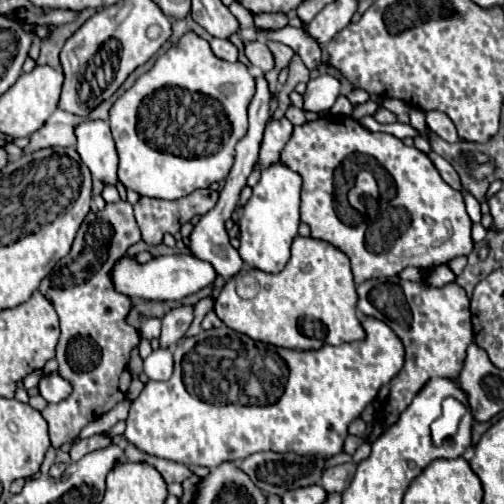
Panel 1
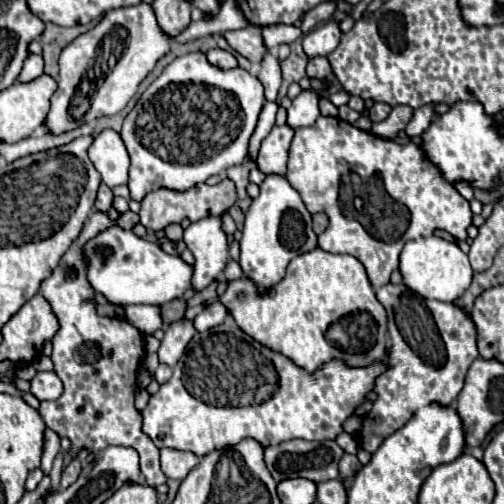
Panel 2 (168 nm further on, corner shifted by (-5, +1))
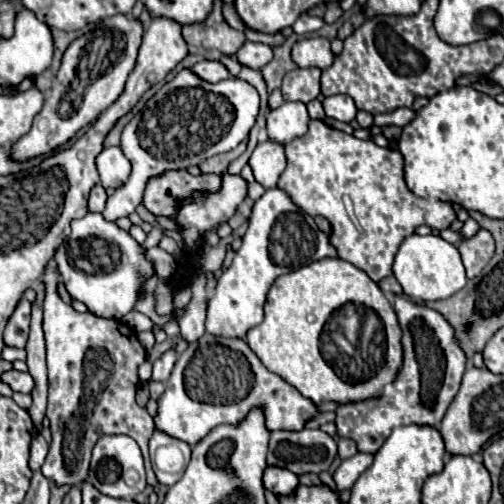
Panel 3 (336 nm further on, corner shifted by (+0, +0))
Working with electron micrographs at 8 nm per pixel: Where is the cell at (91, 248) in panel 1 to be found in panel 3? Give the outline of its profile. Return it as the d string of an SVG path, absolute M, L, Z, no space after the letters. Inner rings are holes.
M57 266L45 270L43 284L43 332L47 344L49 402L47 418L51 422L53 444L41 472L57 484L81 484L87 478L91 450L103 434L131 436L145 458L147 484L155 486L155 474L149 464L147 442L155 432L153 418L135 402L137 366L145 360L145 348L139 344L135 330L121 322L111 322L90 312L77 312L65 304L57 292L61 276Z

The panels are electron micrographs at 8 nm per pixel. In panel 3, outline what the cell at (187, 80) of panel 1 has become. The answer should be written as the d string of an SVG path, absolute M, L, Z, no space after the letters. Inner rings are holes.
M183 68L177 76L165 82L153 98L147 100L143 116L135 116L121 134L121 150L133 166L129 180L115 190L107 200L103 216L117 220L129 216L137 210L143 200L143 190L149 178L157 178L167 170L185 170L189 166L199 166L211 156L229 152L239 146L241 140L249 136L259 112L257 90L241 80L227 78L211 84L199 78L193 70ZM181 164L181 168L177 168Z

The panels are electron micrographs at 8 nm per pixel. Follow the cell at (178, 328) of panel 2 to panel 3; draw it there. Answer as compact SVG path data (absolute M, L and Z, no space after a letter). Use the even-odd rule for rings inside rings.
M175 348L167 350L163 356L159 356L155 362L153 362L153 380L159 380L159 382L167 382L169 380L169 374L173 370L173 364L177 360L177 352Z

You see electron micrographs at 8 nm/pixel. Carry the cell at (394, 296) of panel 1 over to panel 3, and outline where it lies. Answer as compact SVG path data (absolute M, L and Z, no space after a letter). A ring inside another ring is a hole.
M393 294L391 304L403 332L403 366L397 372L393 384L387 386L381 396L339 406L335 420L337 434L341 438L355 440L357 450L367 454L375 454L391 434L391 430L401 422L439 426L461 386L461 376L467 362L467 356L455 336L455 328L445 320L443 314L401 294Z

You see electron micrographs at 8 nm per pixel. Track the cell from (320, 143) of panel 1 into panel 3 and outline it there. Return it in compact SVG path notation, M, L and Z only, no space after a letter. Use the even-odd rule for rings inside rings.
M311 120L309 132L285 144L285 152L287 152L287 168L281 174L277 186L285 190L293 198L293 202L301 206L301 210L325 216L333 226L329 242L337 250L337 256L367 272L367 276L373 282L381 282L385 276L391 274L391 264L399 244L409 234L413 234L417 226L427 224L433 230L445 230L457 218L453 204L433 198L419 198L407 188L405 160L397 148L381 148L373 140L359 140L351 134L329 128L321 120Z

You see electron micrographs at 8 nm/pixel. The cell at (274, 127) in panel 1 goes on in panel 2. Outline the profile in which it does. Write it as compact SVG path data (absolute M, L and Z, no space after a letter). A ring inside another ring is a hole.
M288 125L274 127L262 141L256 165L264 175L284 175L288 163L288 147L294 131Z

